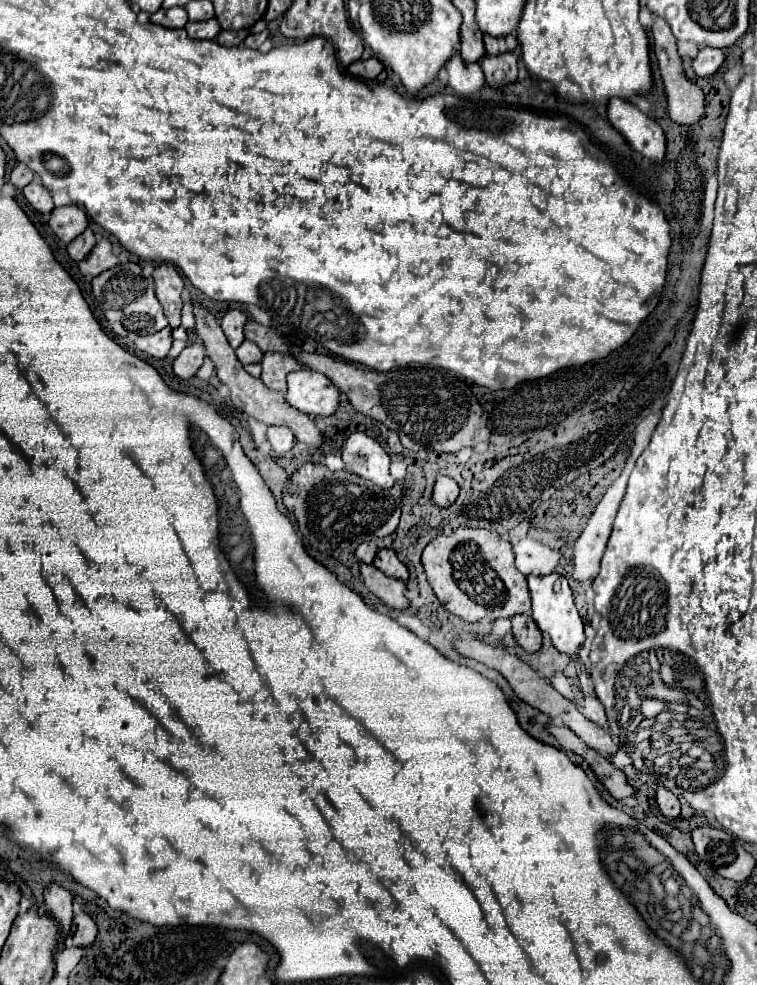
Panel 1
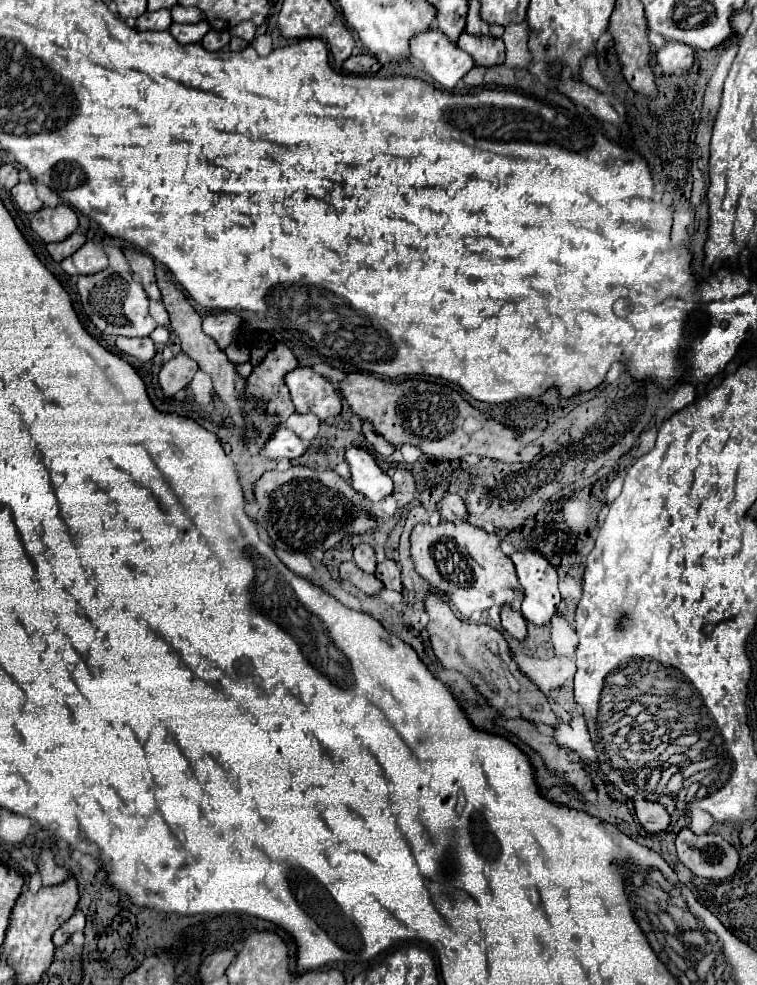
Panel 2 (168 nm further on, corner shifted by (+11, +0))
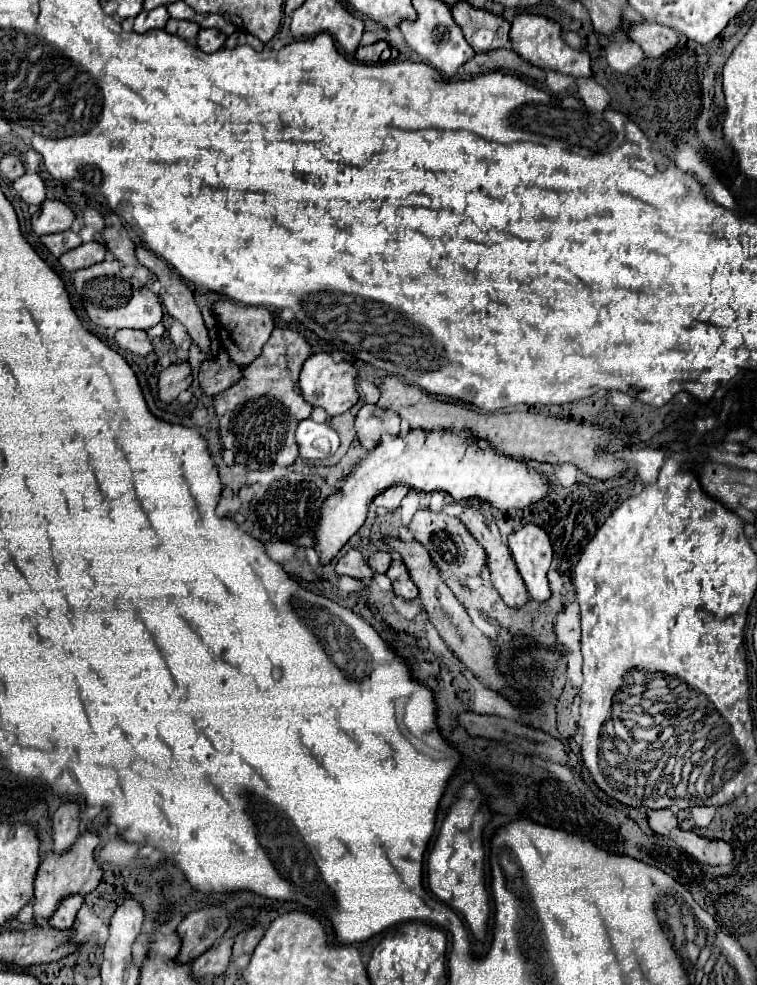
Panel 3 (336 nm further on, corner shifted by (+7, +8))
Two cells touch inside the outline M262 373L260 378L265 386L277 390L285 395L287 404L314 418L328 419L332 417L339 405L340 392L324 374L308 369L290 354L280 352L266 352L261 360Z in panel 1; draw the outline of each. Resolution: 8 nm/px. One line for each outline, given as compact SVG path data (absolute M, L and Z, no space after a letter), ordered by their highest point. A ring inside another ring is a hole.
M266 352L261 360L262 373L260 378L265 386L271 390L285 393L287 390L287 376L291 372L305 368L290 354L280 352Z
M307 367L287 376L287 404L314 418L332 417L339 405L340 392L324 374Z

